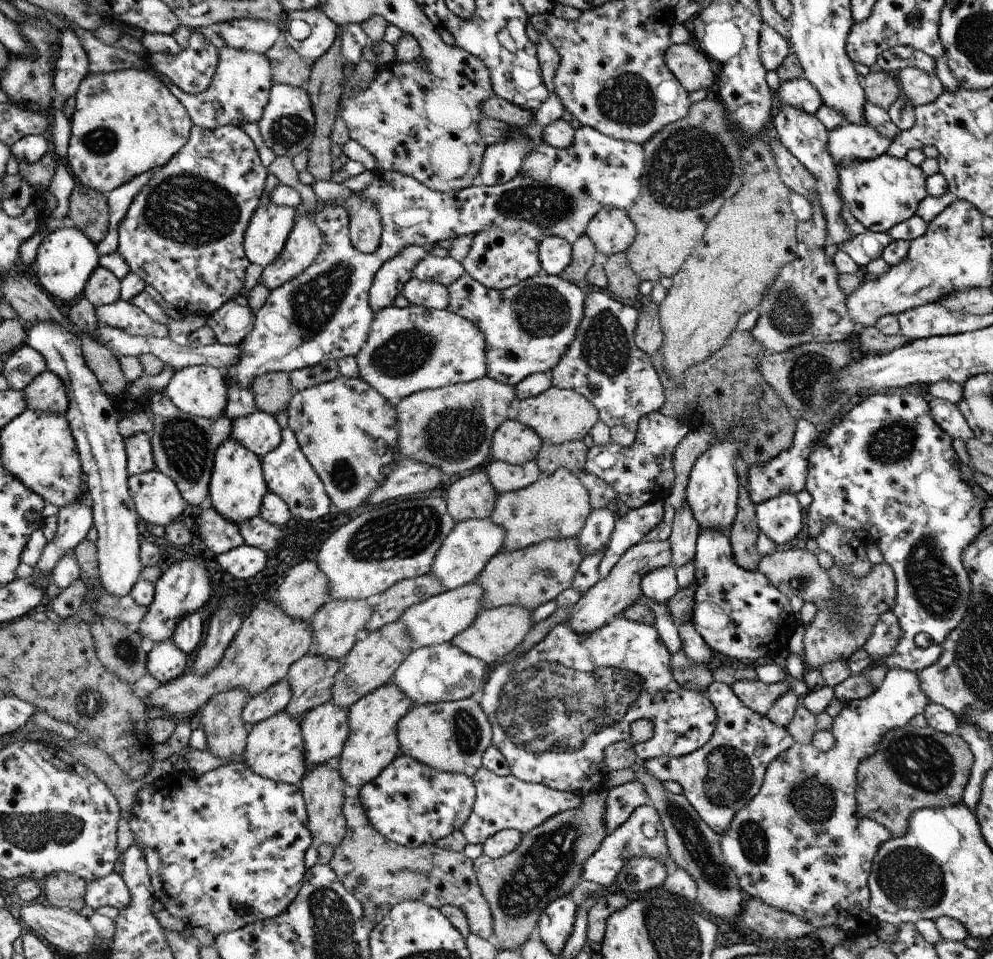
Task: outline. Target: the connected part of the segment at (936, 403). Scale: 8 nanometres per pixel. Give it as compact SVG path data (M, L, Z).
M928 397L932 418L938 426L950 435L951 439L960 438L968 442L974 433L966 422L964 415L953 402L941 398Z

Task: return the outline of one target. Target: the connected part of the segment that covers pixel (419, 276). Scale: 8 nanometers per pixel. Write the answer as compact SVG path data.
M429 254L416 264L413 272L414 279L418 281L434 281L446 287L465 274L465 267L457 259L450 256L439 258Z

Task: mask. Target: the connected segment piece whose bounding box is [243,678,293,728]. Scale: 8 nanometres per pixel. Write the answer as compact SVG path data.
M288 678L282 679L275 685L270 685L265 691L249 698L248 704L244 708L243 721L250 728L257 722L288 709L292 696L293 690Z

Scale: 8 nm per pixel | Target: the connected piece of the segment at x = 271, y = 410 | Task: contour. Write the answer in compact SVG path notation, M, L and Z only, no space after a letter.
M274 371L257 376L250 384L258 410L275 417L289 408L295 392L289 381L288 371Z

